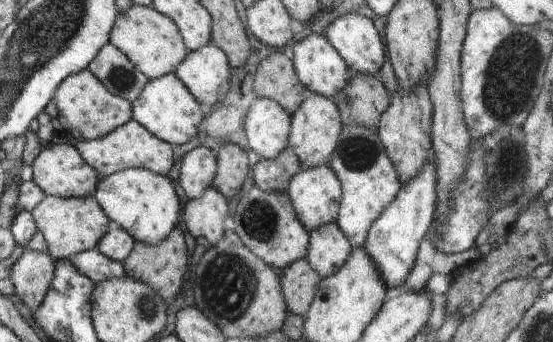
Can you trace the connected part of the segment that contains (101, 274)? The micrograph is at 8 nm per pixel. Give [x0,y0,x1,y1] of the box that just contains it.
[68,248,126,283]

